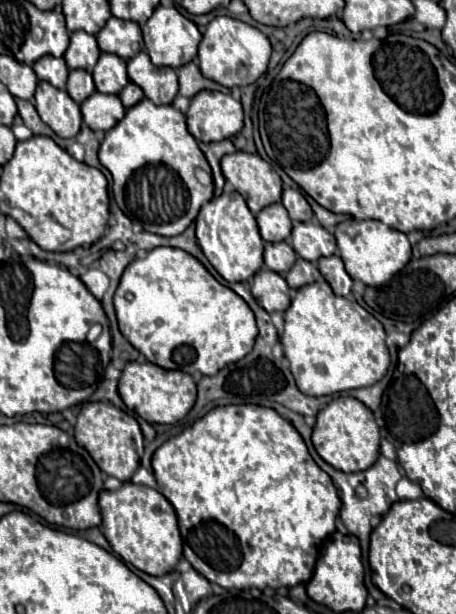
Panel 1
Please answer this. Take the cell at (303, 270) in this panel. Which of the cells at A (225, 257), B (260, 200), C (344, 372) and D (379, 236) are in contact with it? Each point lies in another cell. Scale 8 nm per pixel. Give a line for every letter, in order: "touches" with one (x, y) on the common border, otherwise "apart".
A: apart
B: apart
C: touches (307, 284)
D: apart

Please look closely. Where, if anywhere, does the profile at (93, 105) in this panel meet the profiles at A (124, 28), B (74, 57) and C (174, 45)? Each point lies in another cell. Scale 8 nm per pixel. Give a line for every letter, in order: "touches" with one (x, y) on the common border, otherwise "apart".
A: apart
B: apart
C: apart

